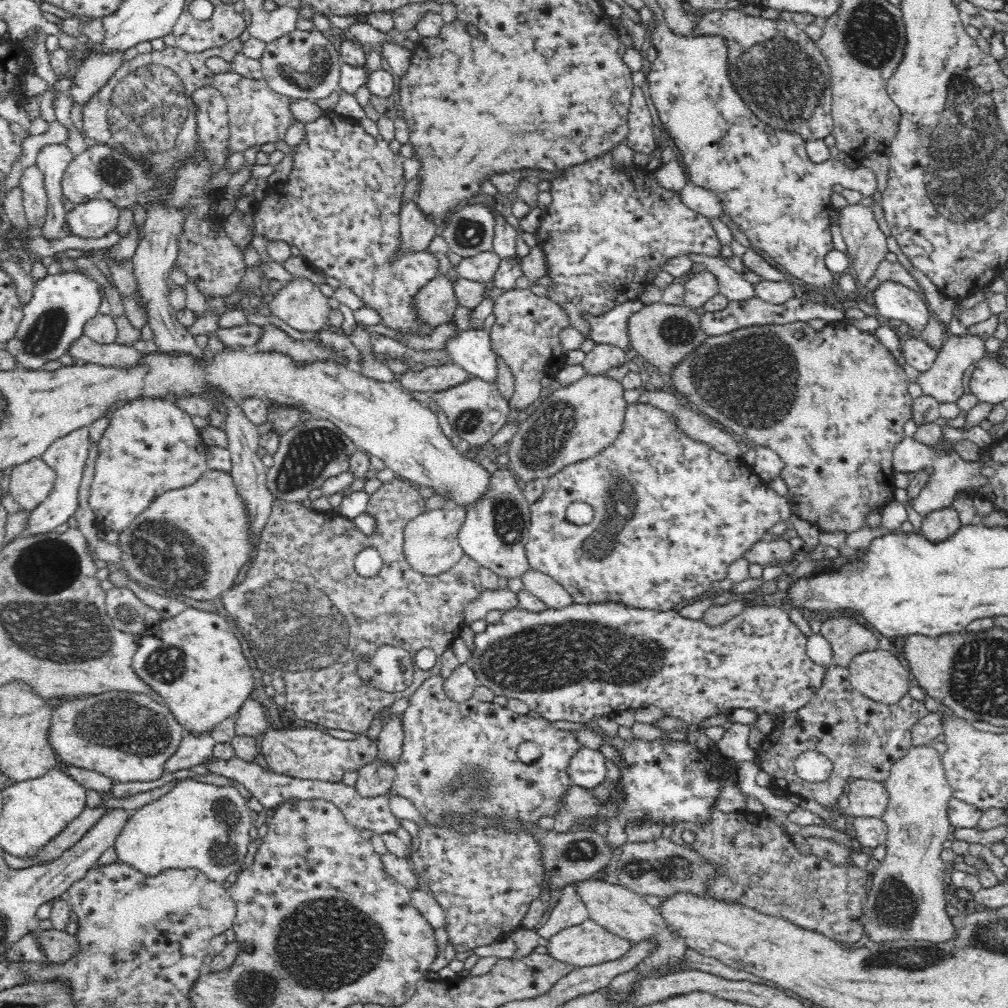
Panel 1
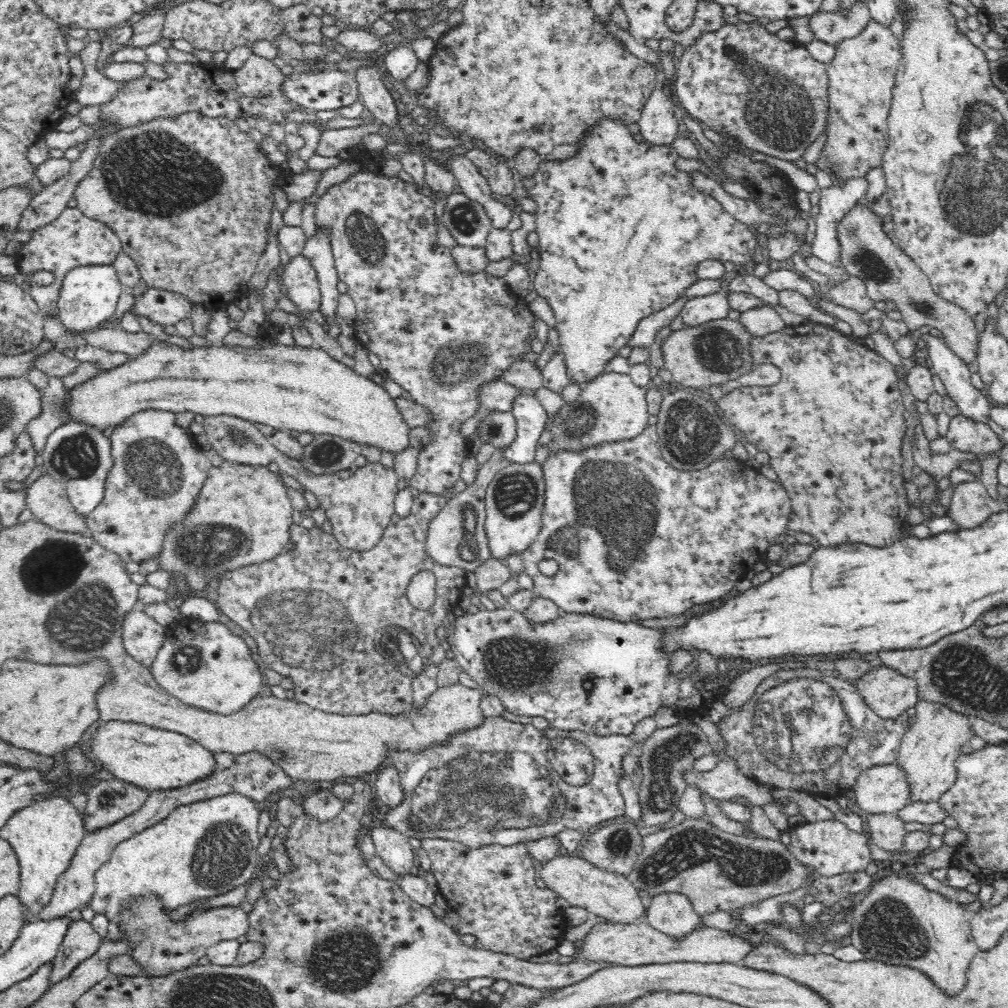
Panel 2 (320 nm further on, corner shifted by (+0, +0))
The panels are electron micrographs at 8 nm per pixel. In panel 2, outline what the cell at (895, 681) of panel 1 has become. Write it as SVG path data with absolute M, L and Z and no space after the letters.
M888 667L871 668L858 679L858 692L880 718L895 719L919 701L917 682Z

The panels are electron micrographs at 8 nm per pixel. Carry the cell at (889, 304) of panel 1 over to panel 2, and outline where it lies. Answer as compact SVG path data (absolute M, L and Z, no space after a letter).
M926 333L923 334L922 339L925 342L924 346L928 354L927 364L932 369L932 372L938 375L943 382L948 396L956 403L959 414L972 419L976 423L988 424L987 422L991 418L989 415L990 403L988 403L986 392L972 385L972 373L968 369L968 365L956 357L954 352L950 352L950 349L946 347L946 343L940 337L930 336Z

